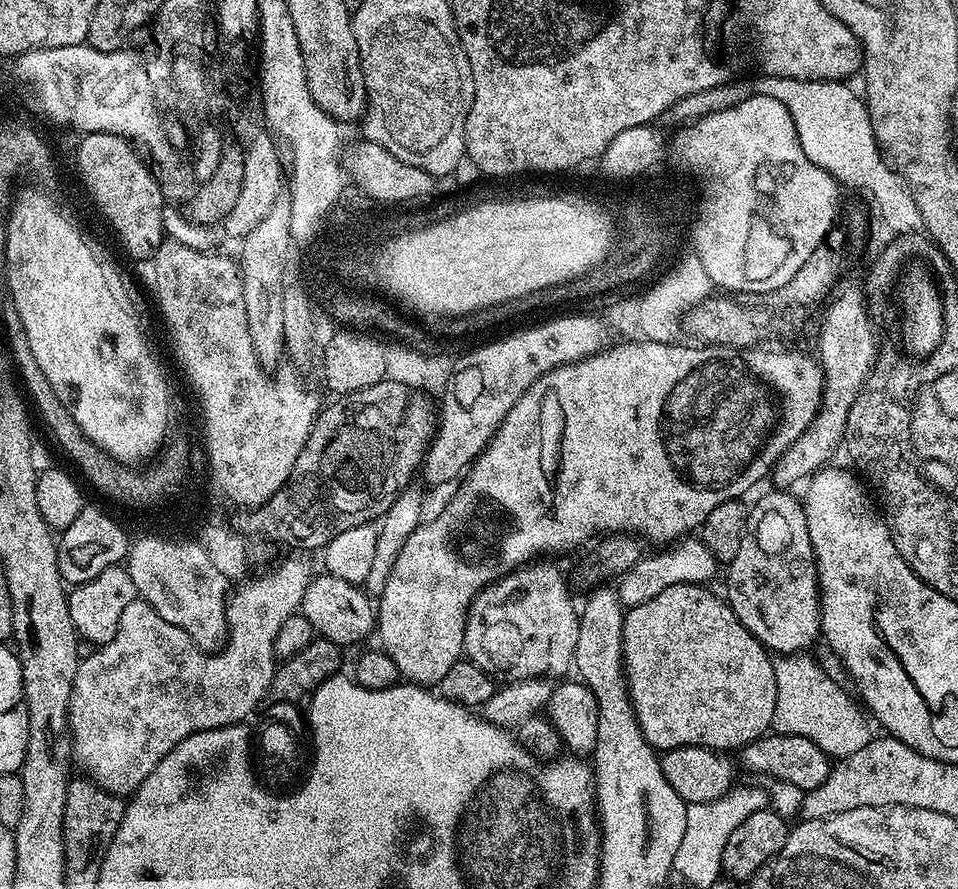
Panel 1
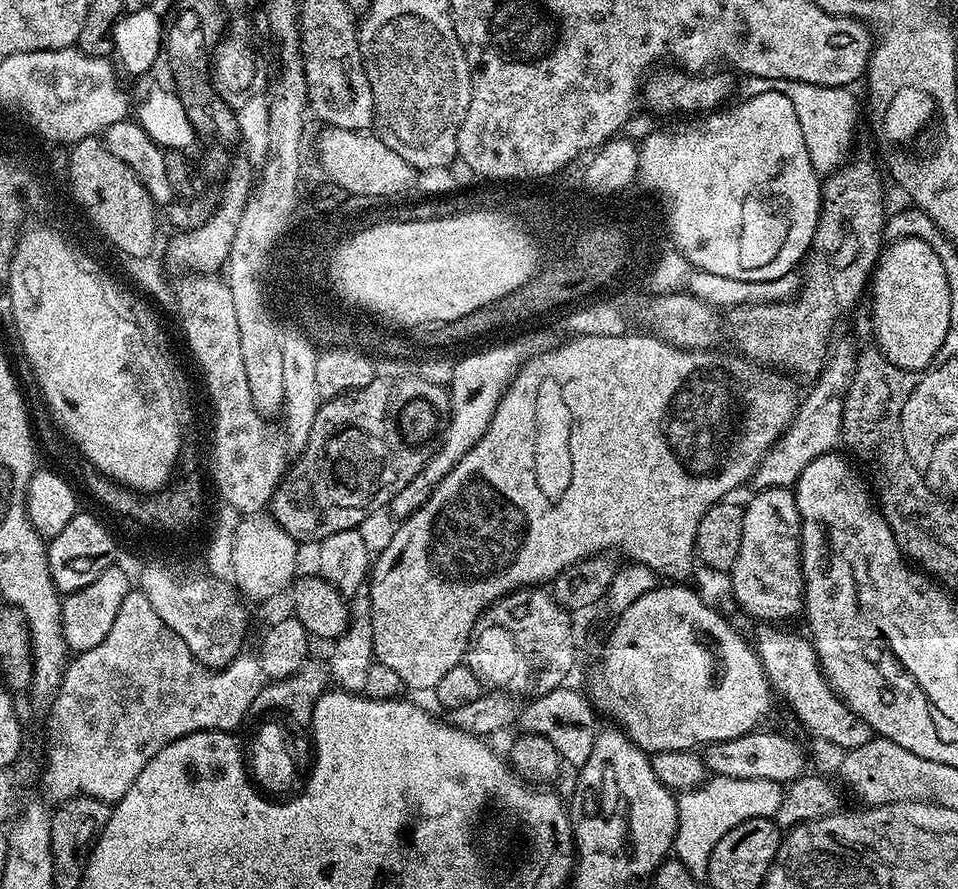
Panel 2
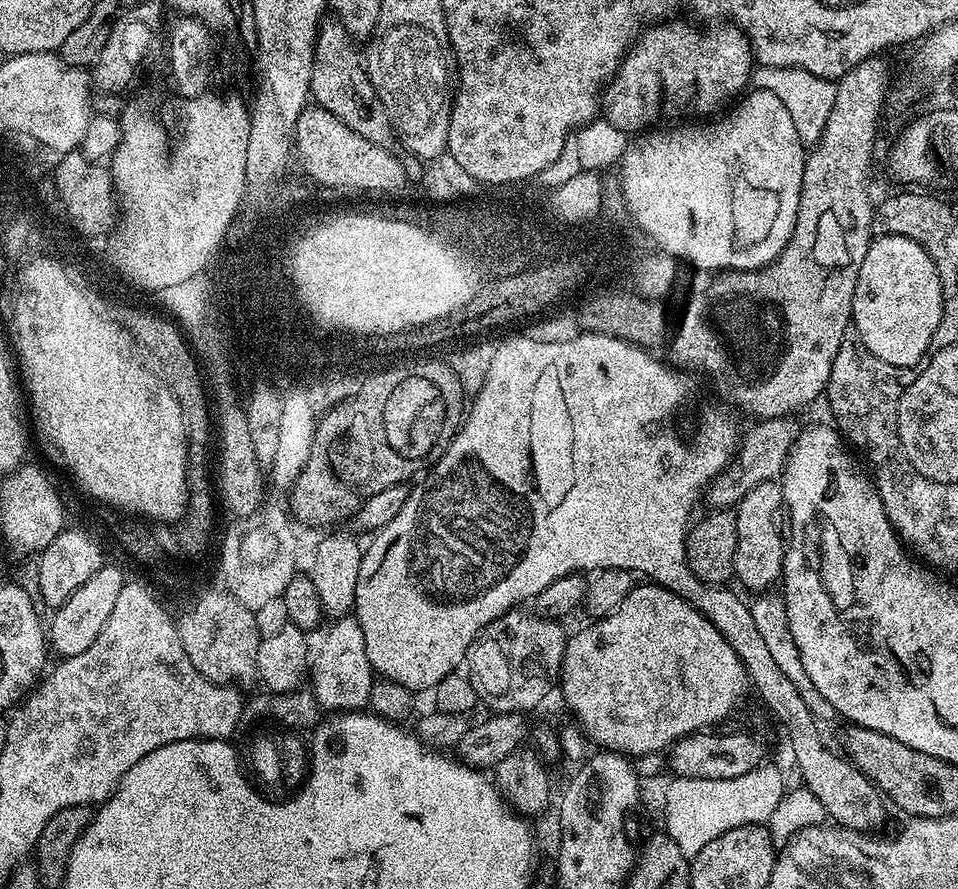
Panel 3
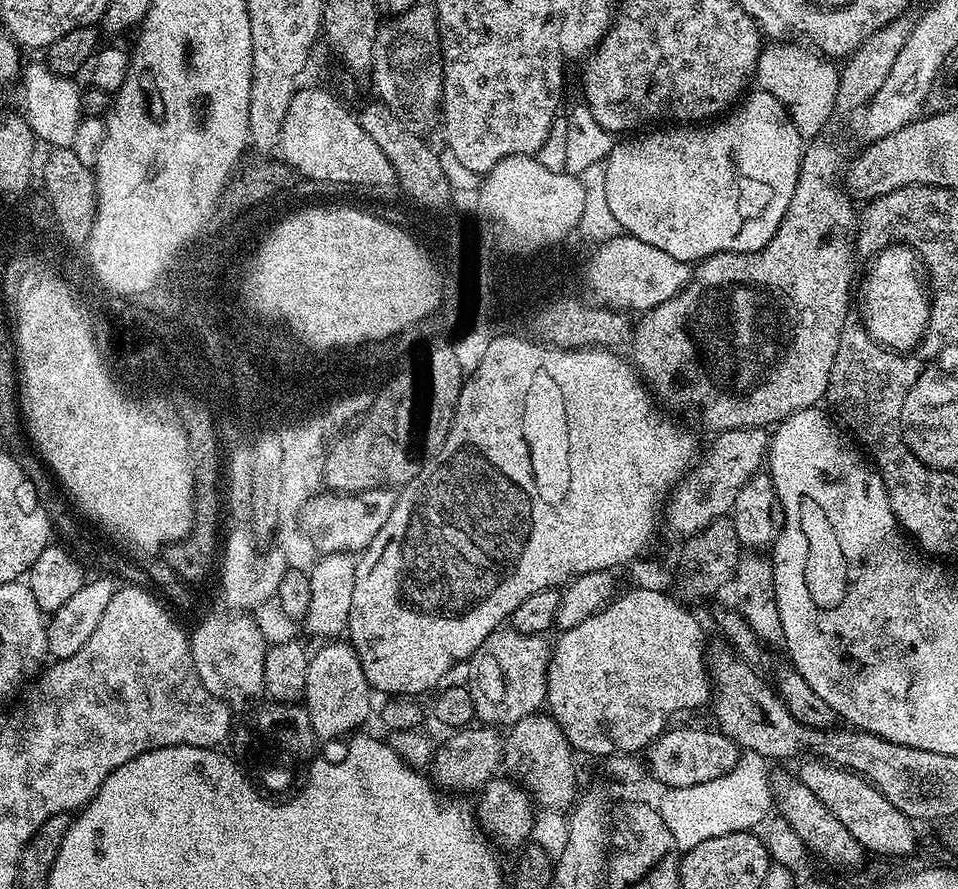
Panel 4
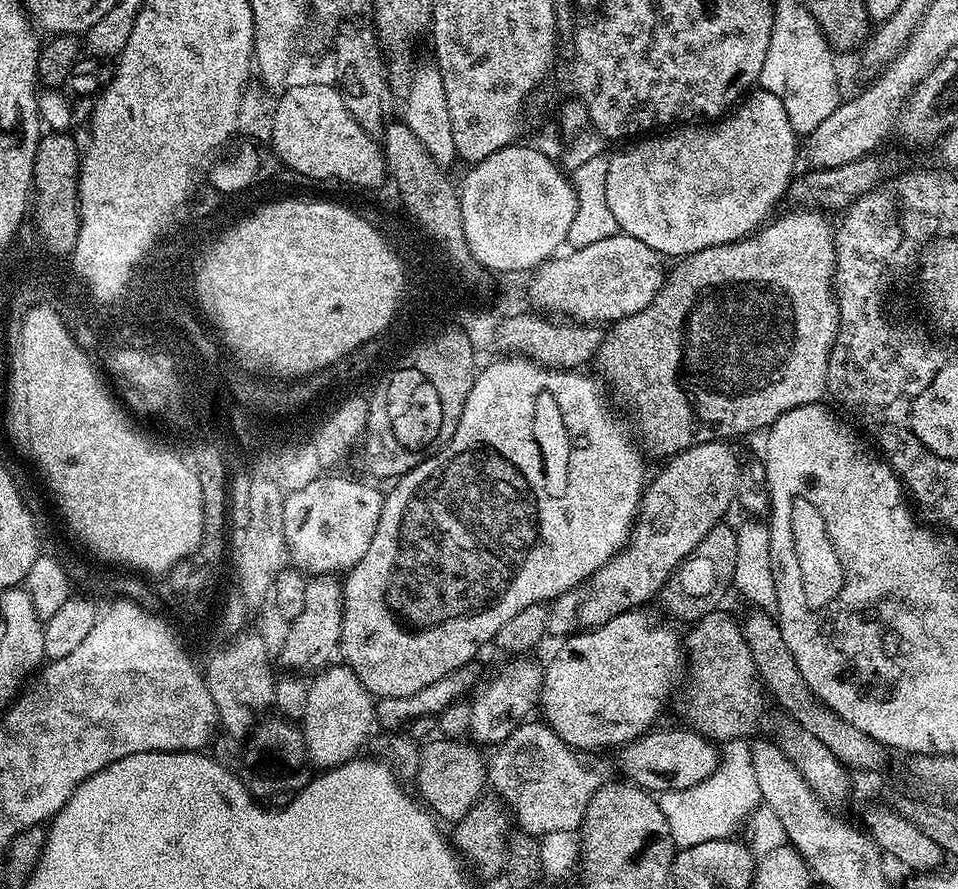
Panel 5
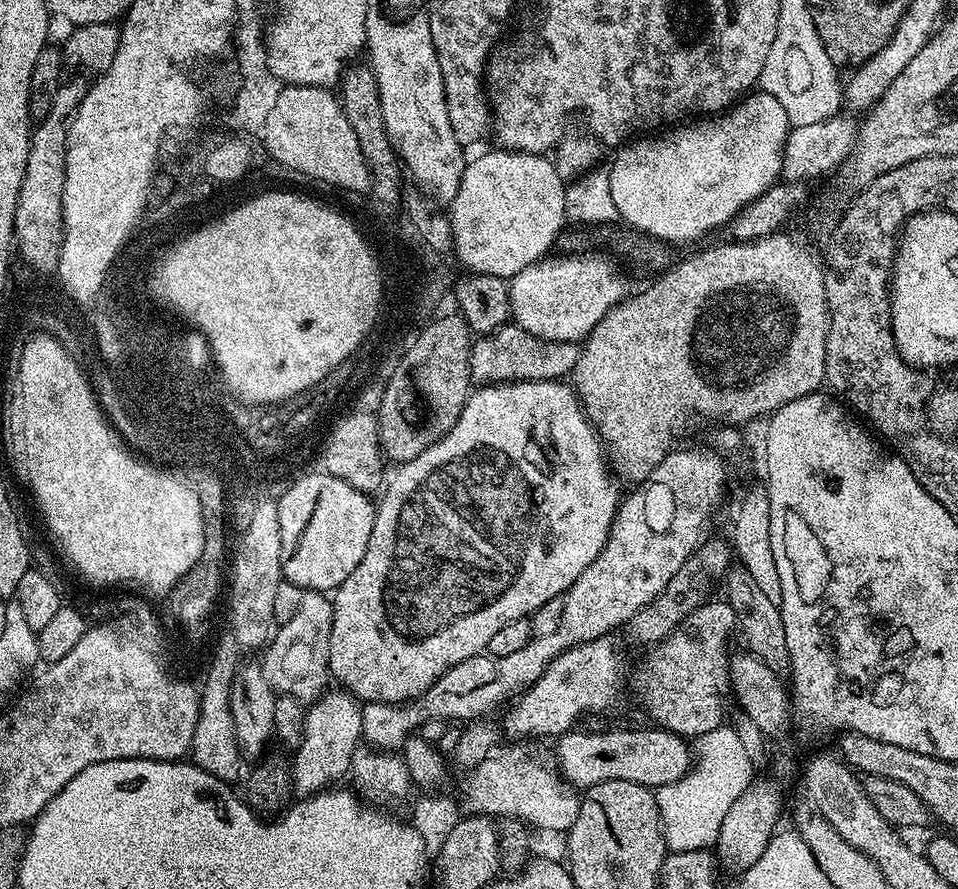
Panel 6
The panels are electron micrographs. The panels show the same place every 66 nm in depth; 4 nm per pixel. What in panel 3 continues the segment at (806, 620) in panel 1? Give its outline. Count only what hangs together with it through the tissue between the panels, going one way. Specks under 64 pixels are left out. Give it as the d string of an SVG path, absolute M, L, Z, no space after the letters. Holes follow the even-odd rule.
M767 480L754 490L747 492L735 505L736 525L738 526L738 546L736 547L735 579L741 580L756 594L763 593L772 583L781 579L784 571L785 537L780 536L782 528L782 509L784 508L784 489L776 480Z

